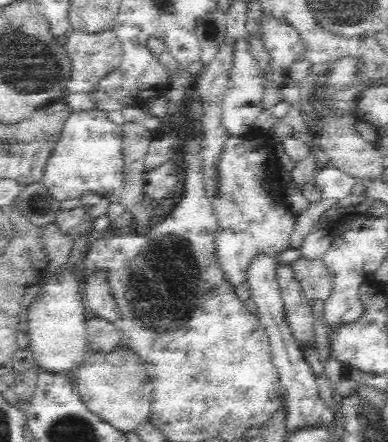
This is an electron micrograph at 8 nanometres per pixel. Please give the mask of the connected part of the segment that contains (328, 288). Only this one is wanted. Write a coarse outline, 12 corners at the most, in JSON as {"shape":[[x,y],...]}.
{"shape":[[300,257],[291,265],[308,300],[322,307],[334,292],[324,261]]}

